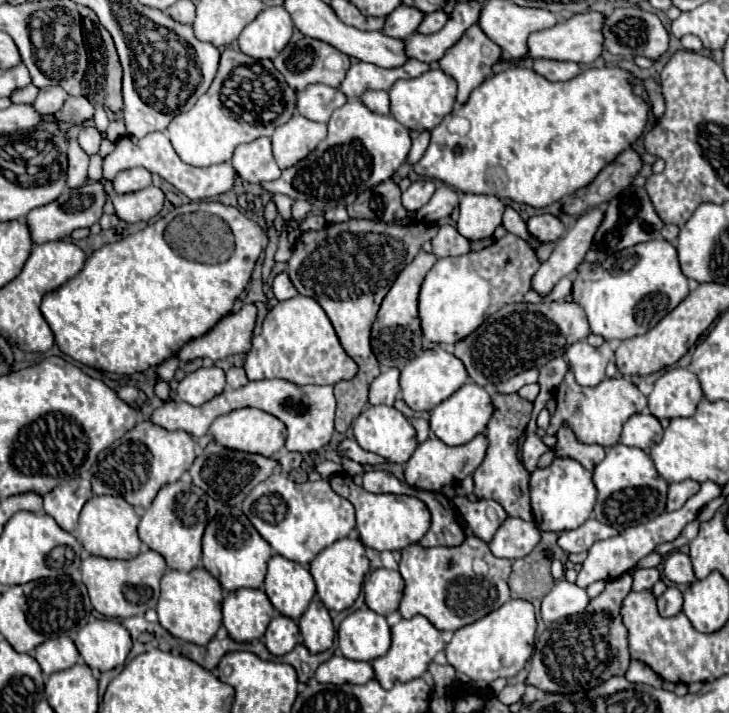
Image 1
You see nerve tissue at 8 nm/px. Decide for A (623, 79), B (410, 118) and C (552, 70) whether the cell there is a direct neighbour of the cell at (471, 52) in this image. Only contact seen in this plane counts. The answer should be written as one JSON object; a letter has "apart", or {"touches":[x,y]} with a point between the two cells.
{"A":{"touches":[473,89]},"B":{"touches":[453,78]},"C":"apart"}

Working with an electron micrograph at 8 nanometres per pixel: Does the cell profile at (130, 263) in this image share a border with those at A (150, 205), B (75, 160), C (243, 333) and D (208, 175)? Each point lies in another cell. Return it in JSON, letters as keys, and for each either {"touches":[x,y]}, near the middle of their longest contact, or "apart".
{"A":{"touches":[152,220]},"B":"apart","C":{"touches":[203,334]},"D":{"touches":[203,200]}}

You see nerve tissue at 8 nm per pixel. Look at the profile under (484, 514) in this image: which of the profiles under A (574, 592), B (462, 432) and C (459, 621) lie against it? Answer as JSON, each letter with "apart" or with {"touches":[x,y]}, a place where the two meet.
{"A":"apart","B":"apart","C":{"touches":[478,538]}}

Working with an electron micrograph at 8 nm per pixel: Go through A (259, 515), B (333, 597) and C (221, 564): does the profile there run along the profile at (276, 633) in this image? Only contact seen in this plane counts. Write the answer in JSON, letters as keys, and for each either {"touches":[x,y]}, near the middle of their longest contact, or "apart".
{"A":"apart","B":"apart","C":"apart"}

